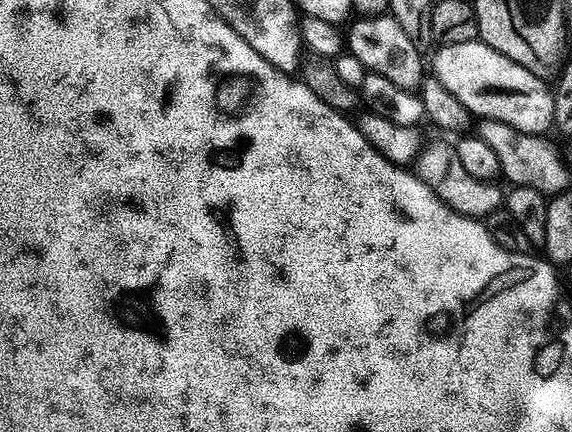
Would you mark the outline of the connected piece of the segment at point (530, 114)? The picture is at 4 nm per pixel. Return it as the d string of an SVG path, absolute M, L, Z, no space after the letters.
M480 39L445 44L436 47L434 52L434 79L441 81L445 90L471 111L472 117L505 122L505 126L513 126L513 130L534 136L552 131L555 94L544 77L525 70L525 66L517 66L513 58L505 58L505 54Z

